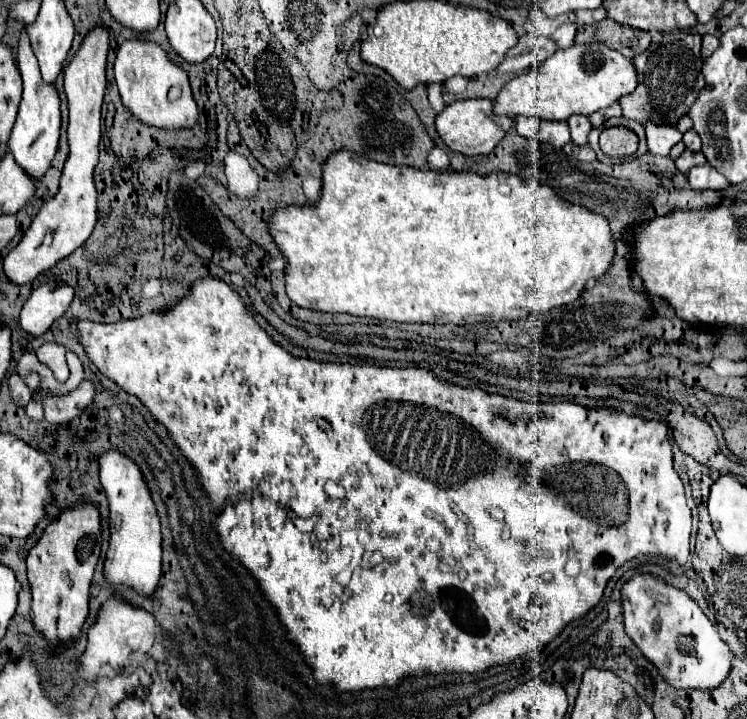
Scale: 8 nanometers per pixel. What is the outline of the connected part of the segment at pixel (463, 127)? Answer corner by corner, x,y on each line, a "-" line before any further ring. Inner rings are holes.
479,98
479,100
457,100
445,106
445,110
435,118
435,126
443,142
453,152
475,156
475,154
491,154
499,144
499,140
511,130
513,120
507,116
497,116
493,112
493,102
487,98

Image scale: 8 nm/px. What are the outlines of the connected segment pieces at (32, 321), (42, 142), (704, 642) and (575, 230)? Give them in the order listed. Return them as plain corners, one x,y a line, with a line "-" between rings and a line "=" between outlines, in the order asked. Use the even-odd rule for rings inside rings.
53,280
33,290
21,310
21,328
33,336
41,336
49,326
61,318
75,298
75,288
65,282
=
21,32
21,38
19,38
17,64
19,64
21,76
23,76
23,100
21,100
21,106
19,106
19,116
15,120
15,128
11,132
9,150
15,158
15,162
25,170
25,174
29,178
33,178
35,182
39,182
45,176
45,172
49,170
51,160
57,152
59,128
61,128
59,94
57,94
57,88
53,84
43,84
37,58
35,58
31,46
29,46
25,32
=
635,574
623,584
621,600
627,636
635,642
641,654
657,666
671,686
711,690
723,684
731,670
731,650
687,592
669,586
651,574
-
689,638
691,652
685,652
681,650
681,642
=
335,152
329,156
329,162
323,166
323,190
321,198
313,206
289,206
277,210
271,218
271,234
279,250
287,260
287,294
289,298
311,310
321,312
345,312
351,316
369,316
391,322
405,324
479,324
489,320
523,320
531,312
549,312
553,308
561,308
577,298
581,298
587,288
587,280
601,278
611,270
615,258
615,236
609,228
605,216
595,214
579,204
571,204
569,200
555,194
553,188
543,186
535,180
521,180
515,174
493,172
487,176
479,176
475,172
433,172
433,170
417,170
417,168
399,168
387,166
373,160
363,160
353,152

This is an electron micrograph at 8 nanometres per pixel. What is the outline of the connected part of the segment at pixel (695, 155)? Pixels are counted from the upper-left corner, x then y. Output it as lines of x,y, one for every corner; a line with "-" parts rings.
685,150
685,152
675,160
675,164
677,164
677,168
685,174
685,172
689,172
693,166
703,166
703,164
707,164
707,160
705,160
703,152

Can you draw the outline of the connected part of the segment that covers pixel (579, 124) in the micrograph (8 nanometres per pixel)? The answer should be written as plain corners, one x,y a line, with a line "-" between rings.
571,116
571,120
567,120
567,122
569,122
569,128
571,128
571,140
575,140
575,144
579,144
579,146
585,146
587,144
587,136
589,136
589,132
593,128
589,118

